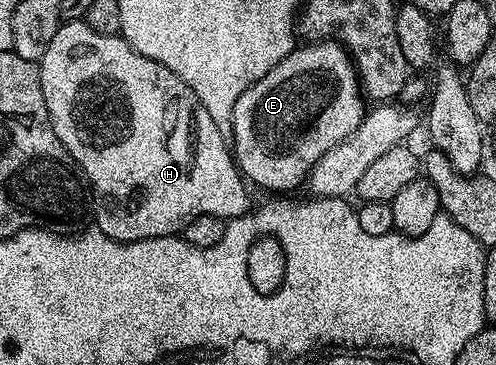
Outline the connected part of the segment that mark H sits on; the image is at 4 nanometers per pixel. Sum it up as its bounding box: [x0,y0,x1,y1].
[40,21,250,243]

